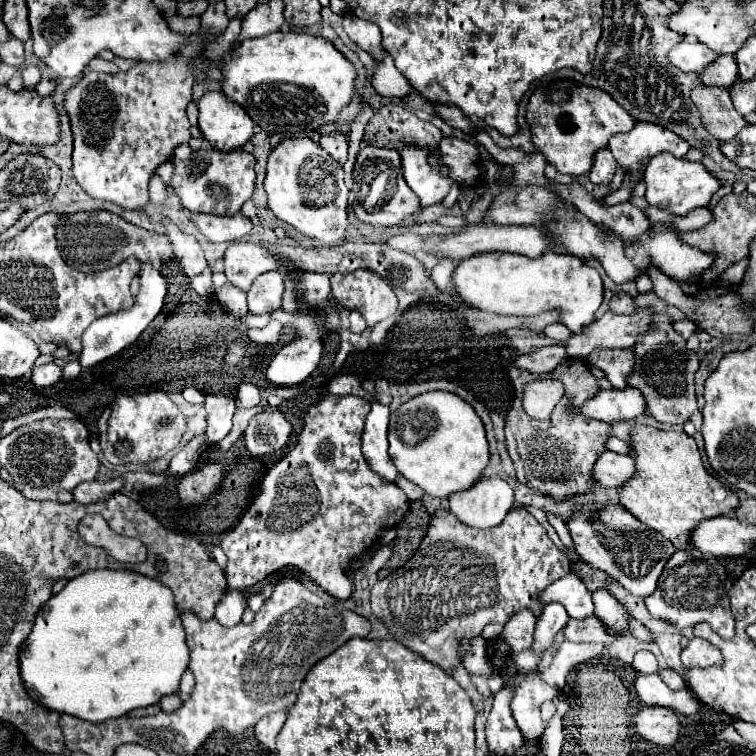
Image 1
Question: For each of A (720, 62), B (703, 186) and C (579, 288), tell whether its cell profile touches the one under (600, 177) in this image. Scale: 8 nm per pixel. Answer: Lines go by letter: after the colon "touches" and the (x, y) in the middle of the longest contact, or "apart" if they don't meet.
A: apart
B: apart
C: apart

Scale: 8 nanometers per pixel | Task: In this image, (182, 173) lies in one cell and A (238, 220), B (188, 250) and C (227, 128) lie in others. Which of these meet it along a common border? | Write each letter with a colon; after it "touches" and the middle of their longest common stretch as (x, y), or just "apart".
A: touches (212, 213)
B: apart
C: touches (224, 151)

